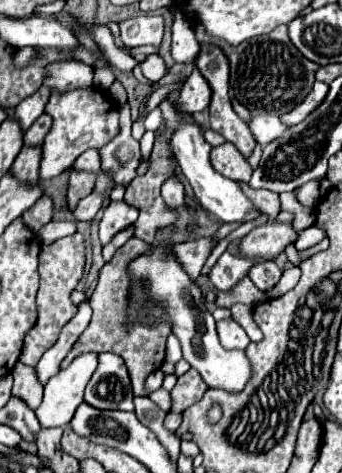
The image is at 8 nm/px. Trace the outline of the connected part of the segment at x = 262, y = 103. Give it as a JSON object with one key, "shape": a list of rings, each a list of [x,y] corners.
{"shape":[[[279,25],[277,29],[273,29],[271,33],[267,33],[263,37],[253,37],[249,41],[243,41],[237,47],[231,47],[219,39],[207,41],[207,43],[219,47],[225,53],[225,57],[229,59],[229,67],[231,67],[229,85],[235,93],[235,99],[241,105],[245,105],[251,111],[251,115],[259,115],[259,113],[283,115],[283,113],[289,113],[313,89],[315,73],[317,73],[319,65],[307,61],[295,49],[295,45],[291,45],[285,25]]]}

